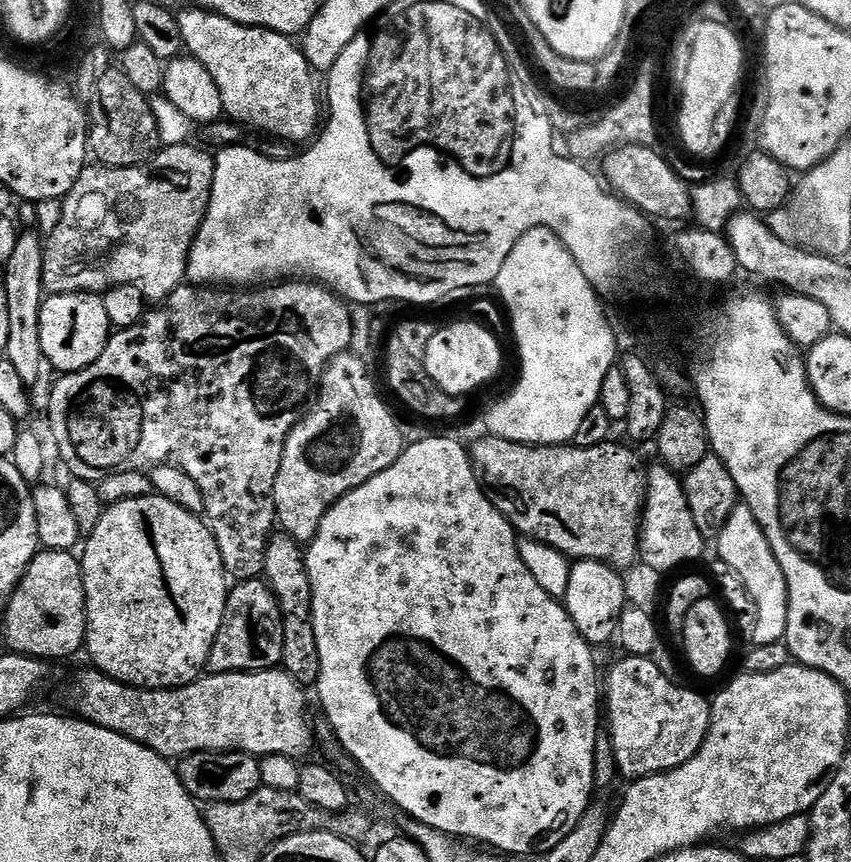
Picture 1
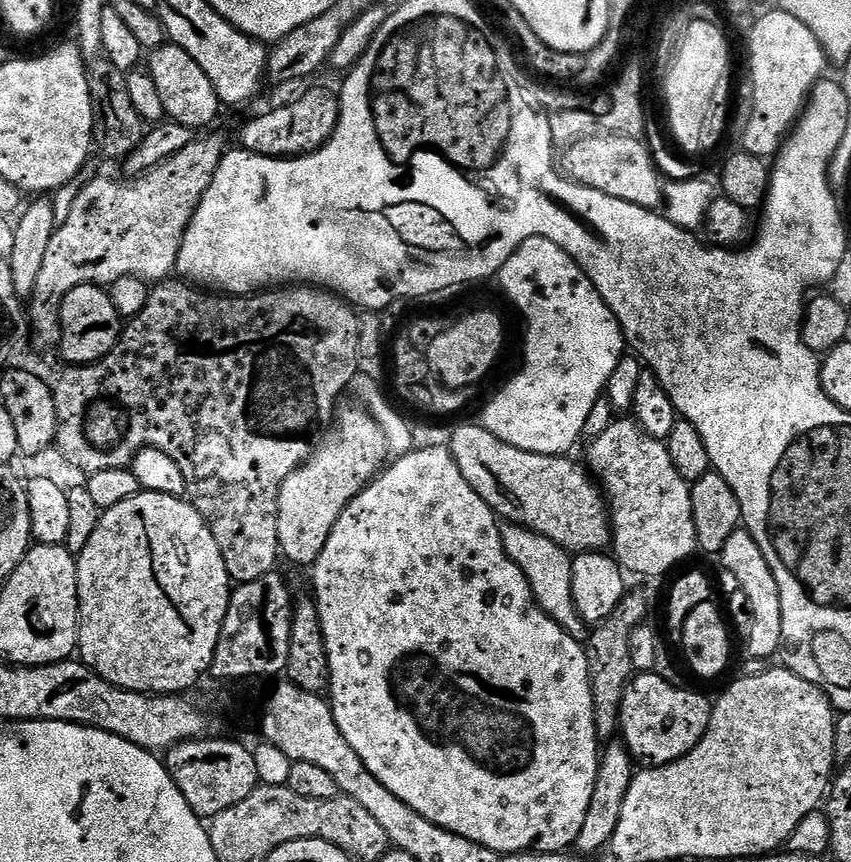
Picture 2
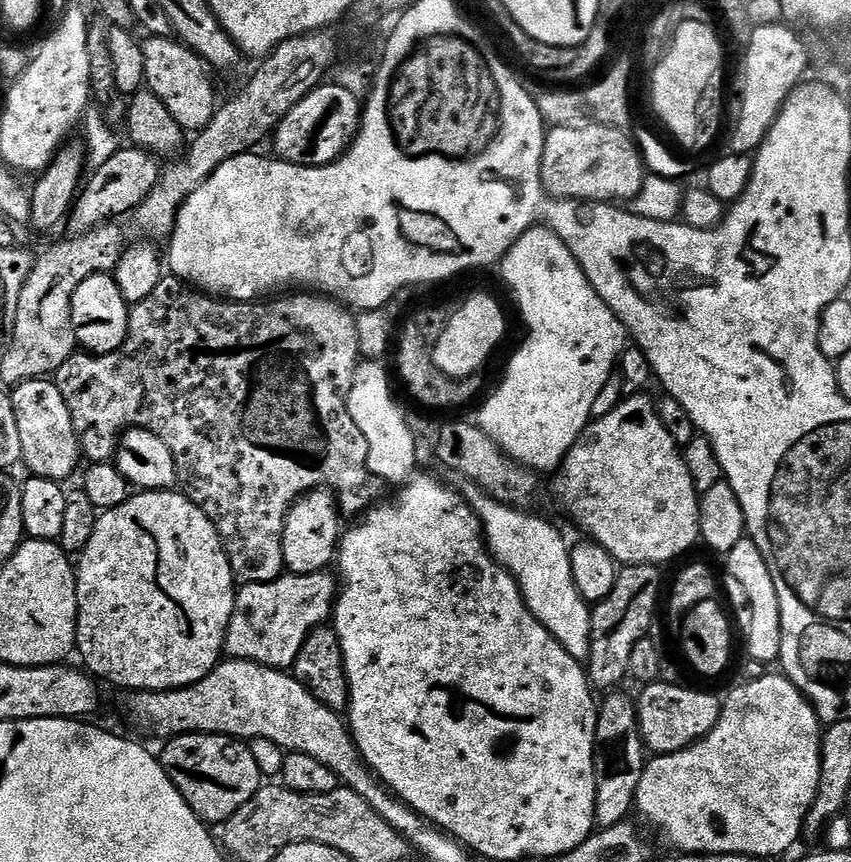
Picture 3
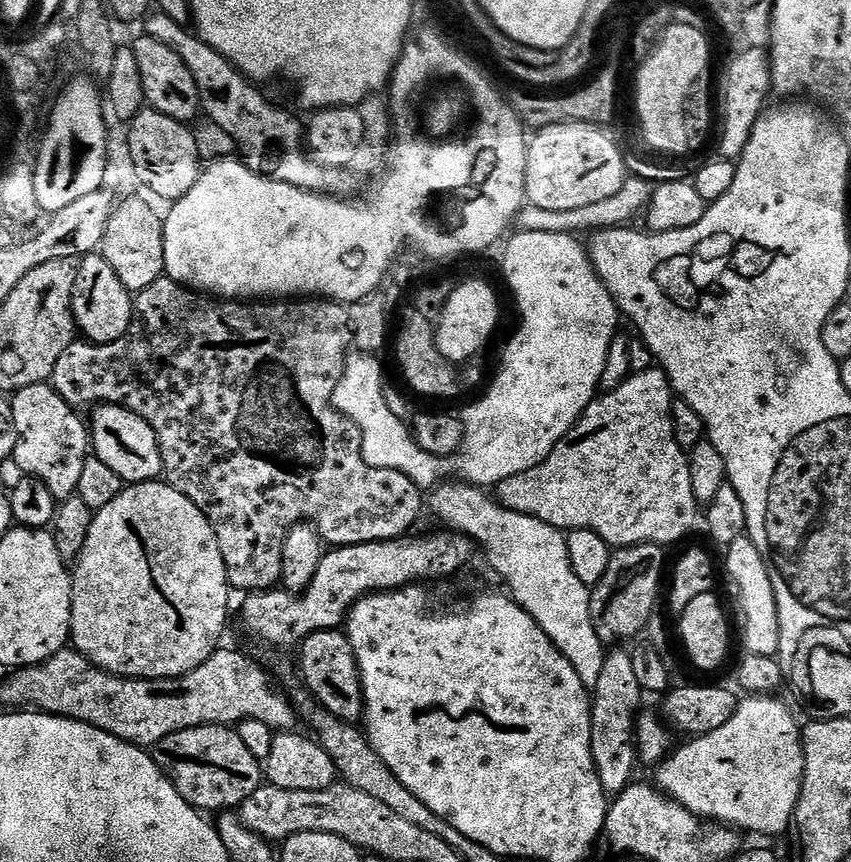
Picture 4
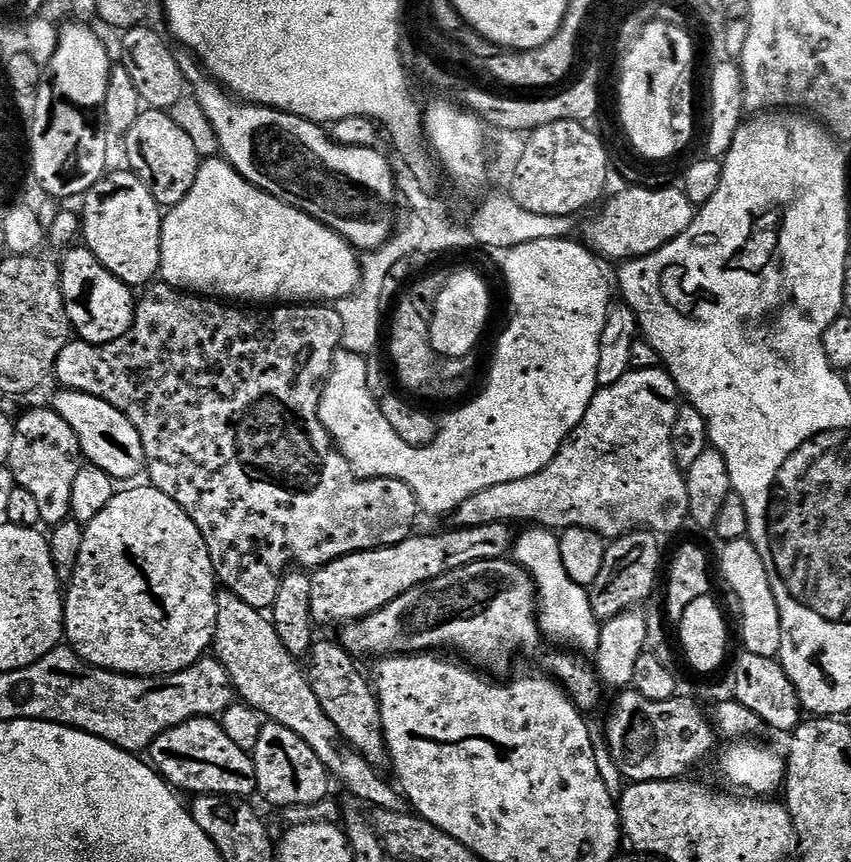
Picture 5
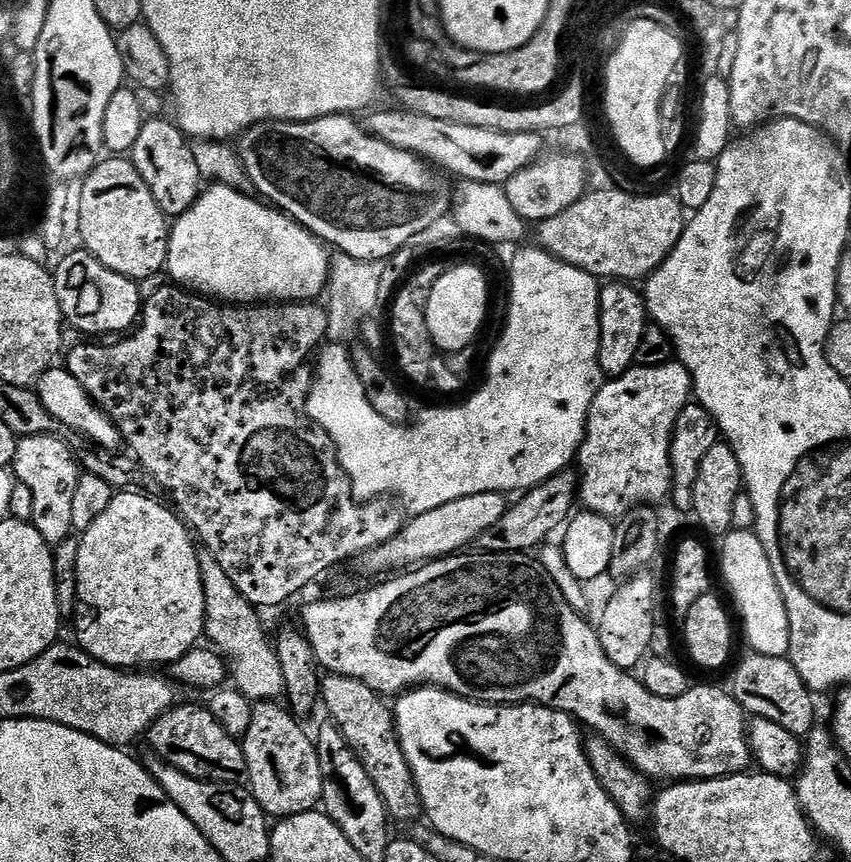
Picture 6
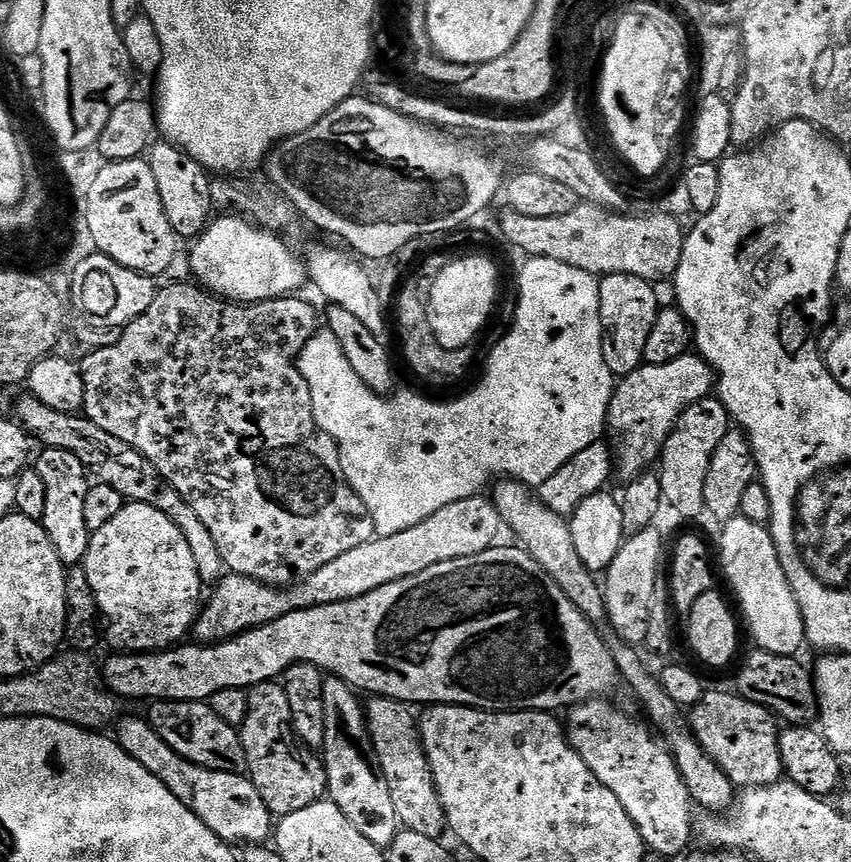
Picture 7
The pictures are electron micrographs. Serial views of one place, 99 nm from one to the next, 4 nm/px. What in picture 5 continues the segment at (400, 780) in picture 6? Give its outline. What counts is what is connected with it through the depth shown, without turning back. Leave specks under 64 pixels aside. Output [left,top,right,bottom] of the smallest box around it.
[306,639,390,769]

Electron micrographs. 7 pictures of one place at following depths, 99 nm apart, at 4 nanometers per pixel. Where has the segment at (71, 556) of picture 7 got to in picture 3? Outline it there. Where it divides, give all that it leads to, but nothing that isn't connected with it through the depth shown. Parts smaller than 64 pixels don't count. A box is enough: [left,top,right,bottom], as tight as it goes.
[11,379,82,481]

